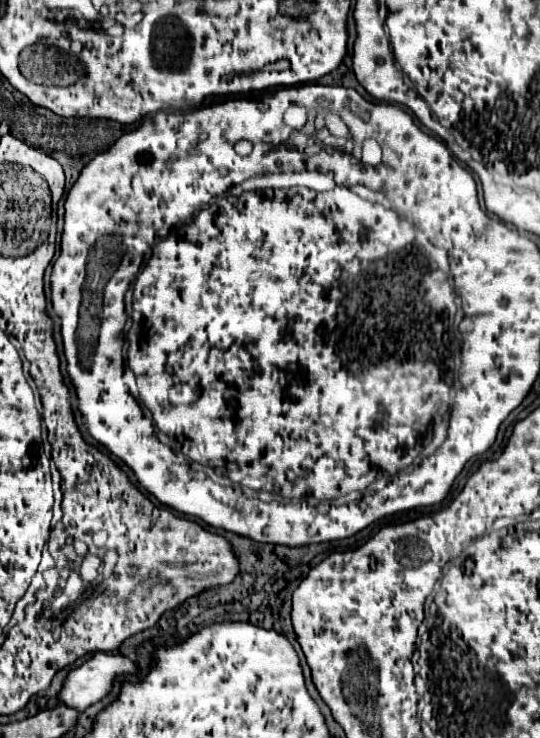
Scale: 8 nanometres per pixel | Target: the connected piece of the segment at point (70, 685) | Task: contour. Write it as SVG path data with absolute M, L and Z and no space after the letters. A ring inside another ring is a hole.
M94 653L88 661L68 671L58 701L70 709L84 711L92 703L108 695L116 675L136 673L136 665L128 657L114 653Z

